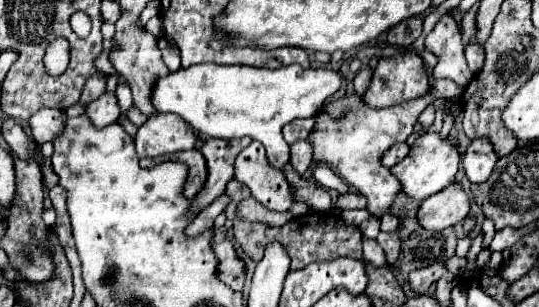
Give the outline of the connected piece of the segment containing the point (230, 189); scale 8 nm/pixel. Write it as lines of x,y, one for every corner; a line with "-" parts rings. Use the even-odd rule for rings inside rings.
231,179
229,185
227,185
227,193
229,193
233,199
247,199
247,197
249,197
249,187
237,183
235,179

